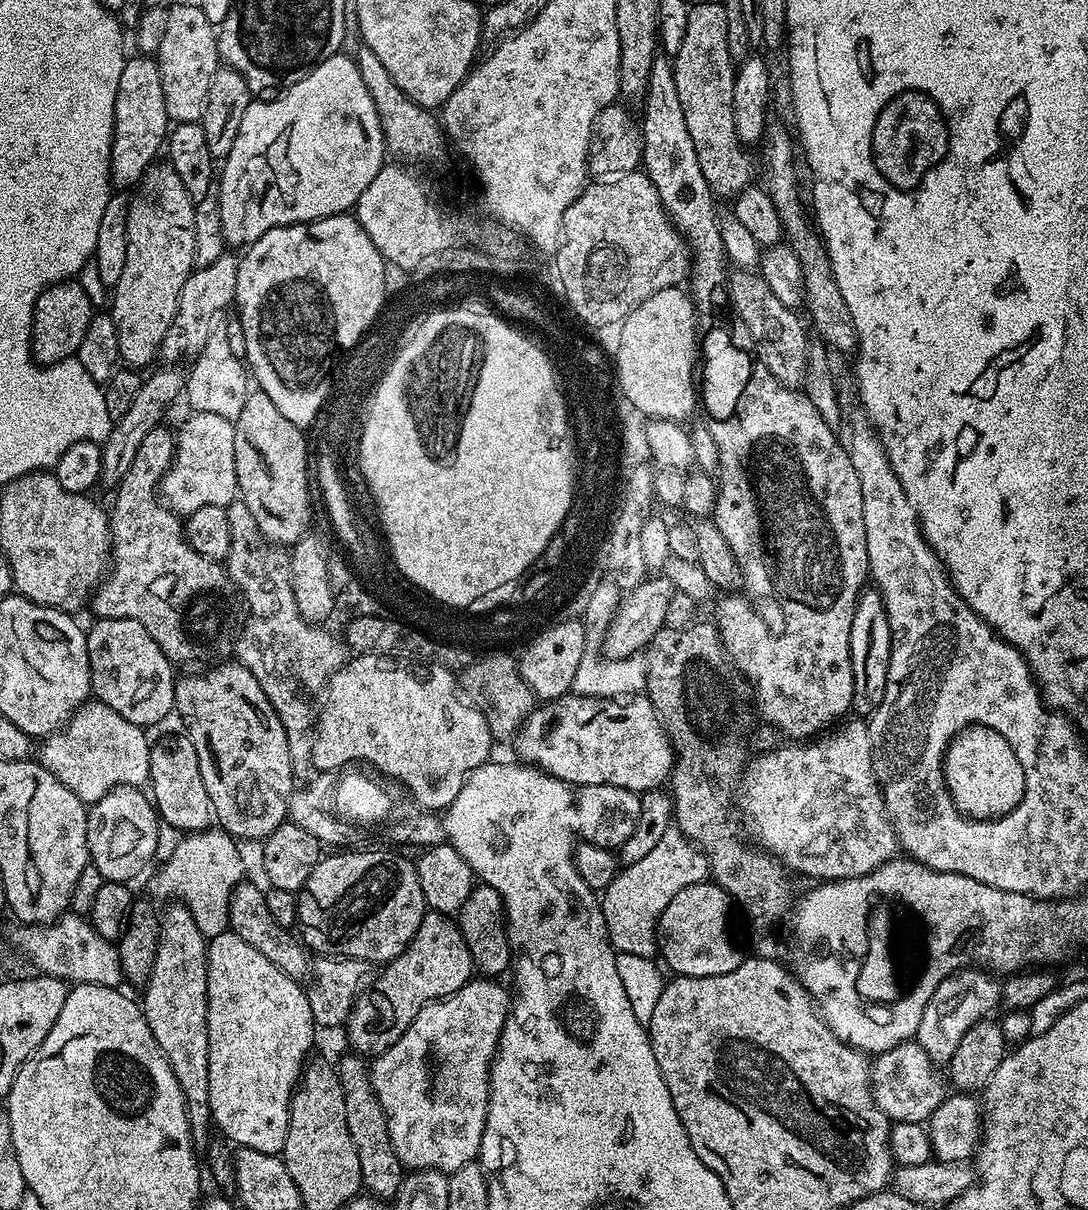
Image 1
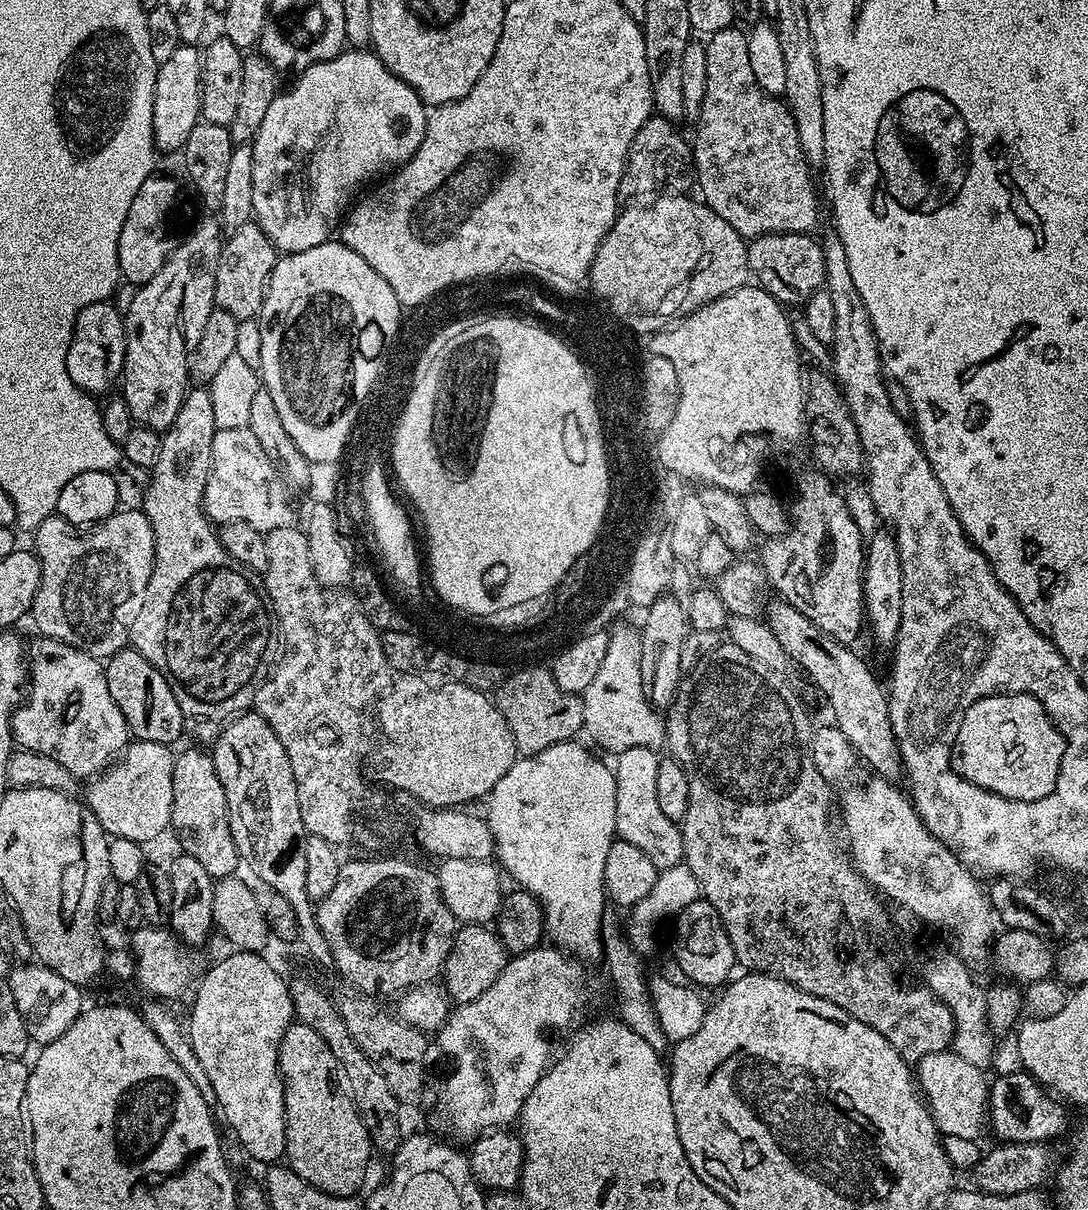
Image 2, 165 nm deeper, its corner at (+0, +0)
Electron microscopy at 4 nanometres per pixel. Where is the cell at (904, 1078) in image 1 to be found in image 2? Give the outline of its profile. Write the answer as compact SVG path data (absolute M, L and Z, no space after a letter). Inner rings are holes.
M952 1050L935 1052L919 1060L914 1076L919 1091L926 1097L932 1121L944 1136L957 1135L975 1141L981 1139L980 1131L984 1126L986 1128L984 1112L989 1111L990 1093L990 1084L987 1079L984 1081L984 1075L981 1069L975 1068Z

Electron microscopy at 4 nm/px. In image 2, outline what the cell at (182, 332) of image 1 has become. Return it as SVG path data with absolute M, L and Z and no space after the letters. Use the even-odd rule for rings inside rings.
M249 222L235 229L232 236L223 241L218 258L218 278L216 279L216 302L237 322L254 320L259 317L264 301L264 291L268 279L278 259L278 249L266 238L263 230L255 222Z

